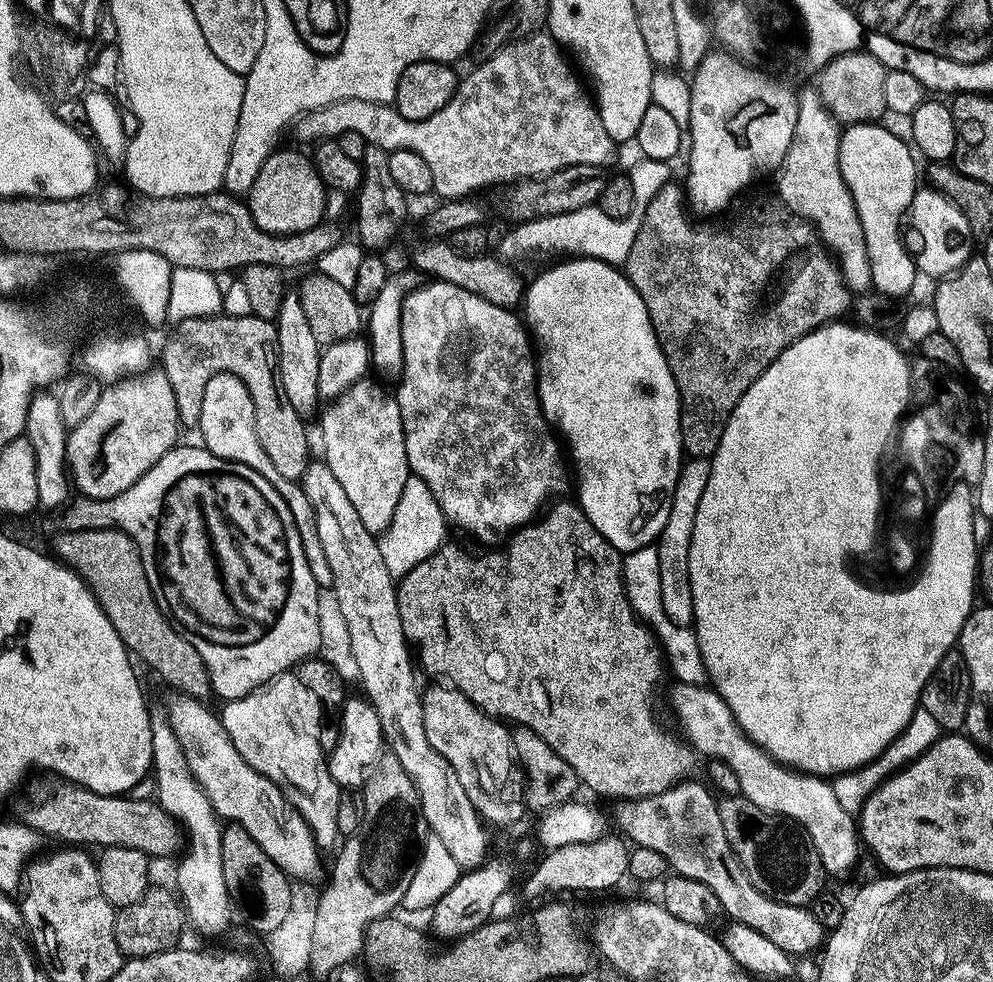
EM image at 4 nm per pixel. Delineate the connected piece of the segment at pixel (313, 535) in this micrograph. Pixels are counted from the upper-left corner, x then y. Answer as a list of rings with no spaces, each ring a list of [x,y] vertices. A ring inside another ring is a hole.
[[[221,374],[212,376],[206,386],[206,394],[202,398],[202,414],[198,425],[198,433],[202,439],[203,447],[214,453],[226,462],[234,462],[242,466],[250,466],[250,470],[258,470],[278,494],[282,494],[284,501],[290,506],[290,514],[294,514],[294,522],[298,522],[298,534],[302,534],[302,546],[306,550],[306,558],[310,562],[310,570],[314,570],[314,578],[320,583],[321,589],[332,588],[334,570],[330,570],[330,562],[326,559],[326,550],[322,550],[322,538],[318,536],[318,522],[314,514],[314,506],[297,481],[282,478],[282,474],[270,462],[266,450],[262,450],[262,442],[258,438],[256,429],[256,411],[254,398],[250,390],[237,378]]]

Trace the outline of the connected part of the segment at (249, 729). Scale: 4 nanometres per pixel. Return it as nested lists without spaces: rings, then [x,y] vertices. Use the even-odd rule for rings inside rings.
[[[289,674],[265,684],[260,691],[251,692],[246,698],[225,703],[223,707],[224,728],[230,734],[238,754],[242,754],[242,758],[246,758],[258,774],[287,790],[288,800],[312,827],[321,849],[334,847],[336,840],[341,839],[338,802],[342,789],[332,776],[332,765],[321,743],[326,709],[320,699],[306,690],[300,679]]]

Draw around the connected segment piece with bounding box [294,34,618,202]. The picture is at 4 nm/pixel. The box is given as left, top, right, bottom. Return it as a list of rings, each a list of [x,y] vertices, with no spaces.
[[[551,35],[531,36],[489,55],[481,68],[474,69],[468,77],[465,75],[450,106],[446,106],[446,110],[438,110],[434,118],[410,122],[410,118],[402,118],[395,107],[344,100],[324,111],[300,116],[294,124],[296,136],[311,142],[336,142],[340,136],[357,131],[369,146],[380,148],[383,152],[391,154],[398,150],[410,150],[414,154],[422,154],[434,174],[435,195],[441,196],[439,199],[444,202],[471,197],[479,193],[479,188],[488,188],[491,184],[511,186],[521,180],[539,180],[574,166],[607,169],[608,164],[616,160],[618,146],[610,134],[606,134],[599,107],[589,93],[588,96],[584,93],[579,78],[572,73],[563,55],[565,53]]]

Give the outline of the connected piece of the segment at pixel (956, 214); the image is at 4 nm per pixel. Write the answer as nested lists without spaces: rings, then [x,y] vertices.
[[[924,186],[916,193],[912,207],[907,213],[907,219],[912,219],[912,228],[920,239],[920,253],[916,252],[914,259],[919,271],[929,276],[933,282],[948,279],[949,276],[961,272],[974,255],[974,237],[970,230],[970,222],[966,222],[966,214],[946,198],[936,188]]]

